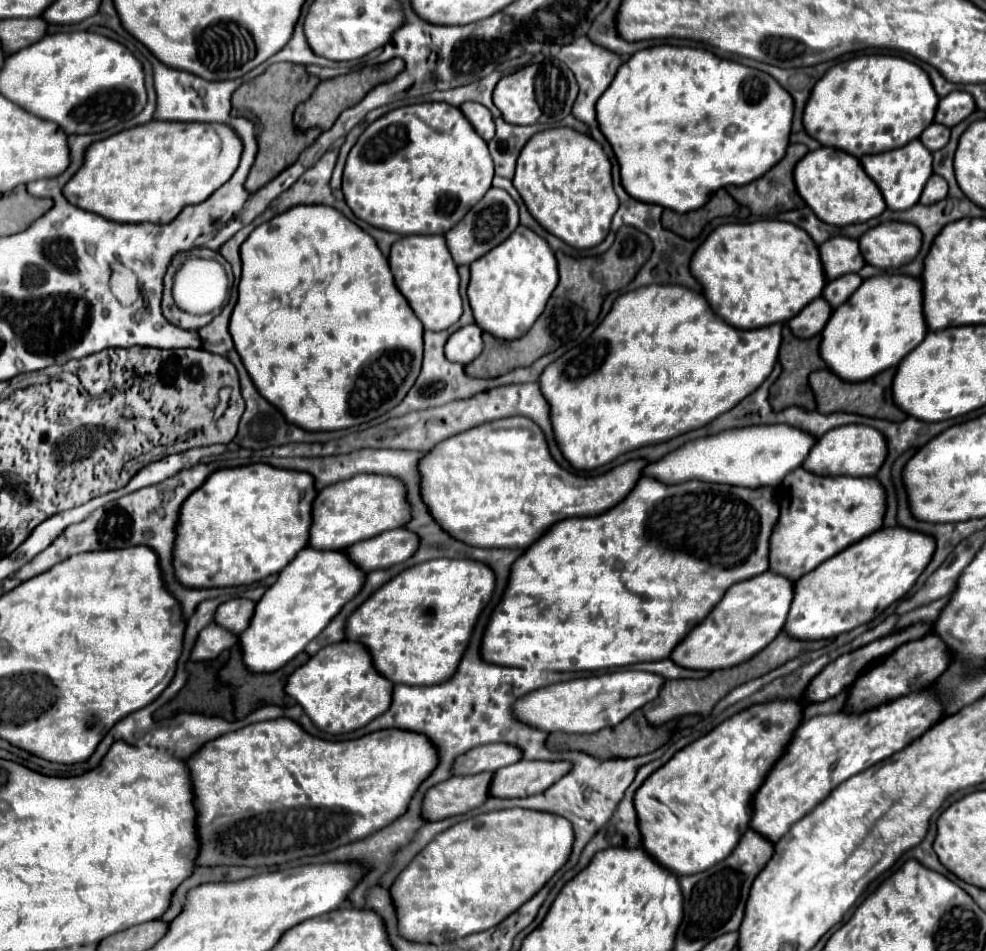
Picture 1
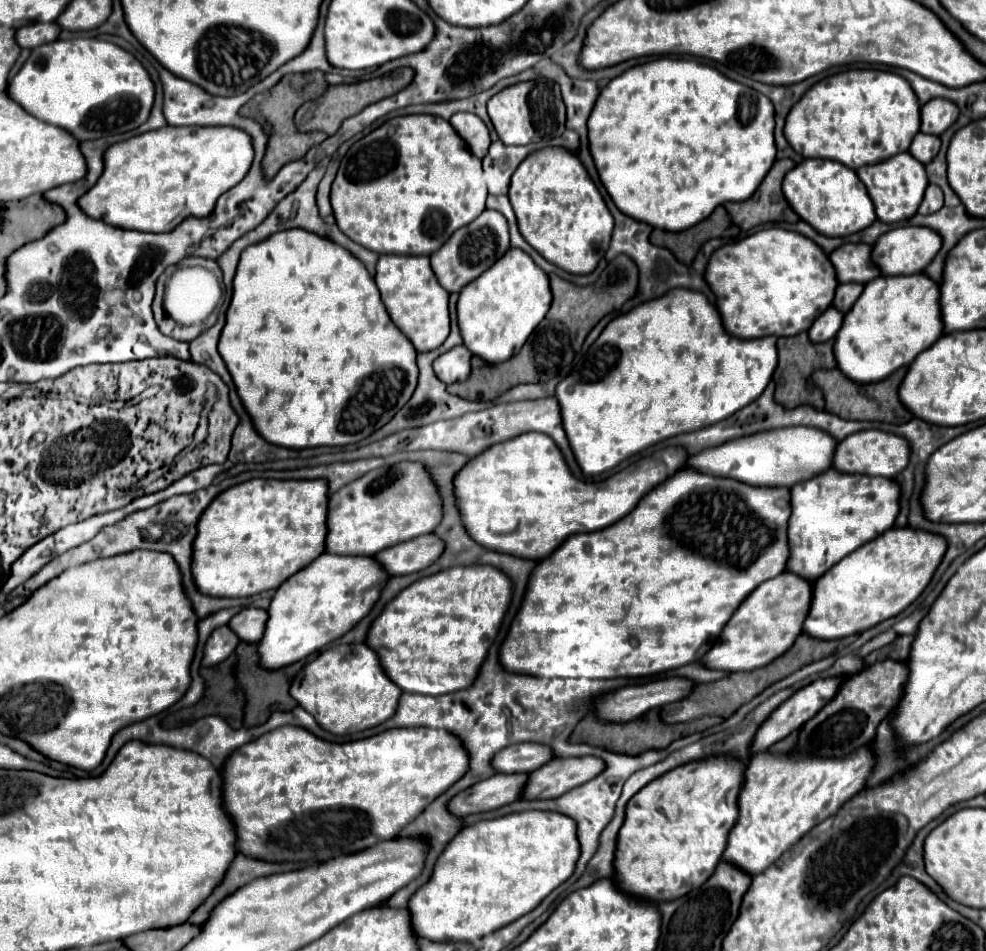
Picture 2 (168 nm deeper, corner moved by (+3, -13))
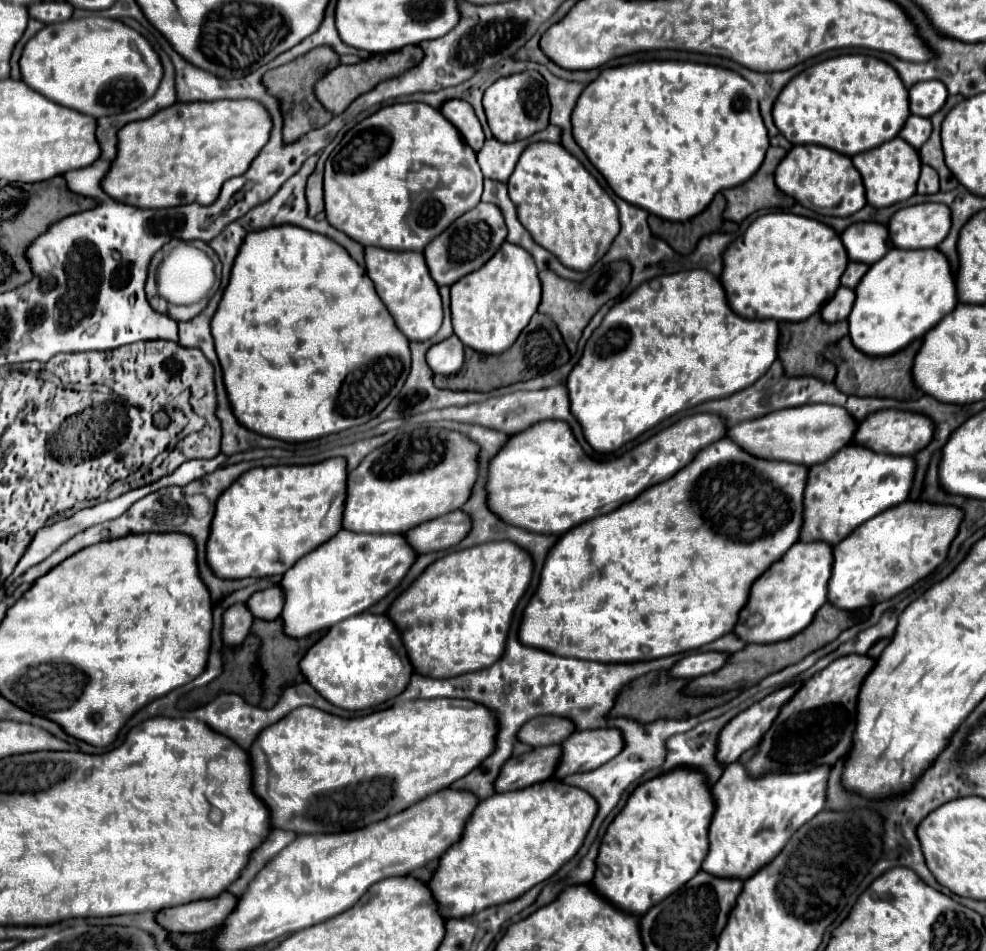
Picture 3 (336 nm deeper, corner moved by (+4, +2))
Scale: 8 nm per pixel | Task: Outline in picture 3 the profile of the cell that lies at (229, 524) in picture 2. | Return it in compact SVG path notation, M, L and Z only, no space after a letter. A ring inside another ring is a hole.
M344 457L326 459L314 465L278 465L246 471L218 497L216 503L216 515L206 549L206 557L214 573L222 579L284 575L298 559L332 539L342 529L346 479L348 471Z

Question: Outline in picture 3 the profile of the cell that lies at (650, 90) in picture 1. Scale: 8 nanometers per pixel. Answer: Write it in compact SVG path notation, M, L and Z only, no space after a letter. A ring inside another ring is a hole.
M648 61L604 69L596 81L586 85L574 107L572 135L620 199L668 221L696 217L718 191L750 179L770 147L758 111L758 95L746 79L722 67L684 61Z

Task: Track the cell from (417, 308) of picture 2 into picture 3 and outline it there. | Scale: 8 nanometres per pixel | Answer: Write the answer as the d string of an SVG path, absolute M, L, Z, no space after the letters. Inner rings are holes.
M366 247L364 265L366 265L366 275L372 279L378 297L394 317L398 329L410 341L426 341L434 337L442 325L442 301L438 285L432 281L428 267L424 263L424 255L416 251L400 253L378 247Z

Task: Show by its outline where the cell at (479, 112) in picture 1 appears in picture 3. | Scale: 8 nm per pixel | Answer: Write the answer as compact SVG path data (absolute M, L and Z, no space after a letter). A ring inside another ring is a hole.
M452 99L452 101L446 101L440 111L460 131L464 141L478 153L478 149L482 149L484 145L484 133L478 117L474 115L472 105L460 99Z

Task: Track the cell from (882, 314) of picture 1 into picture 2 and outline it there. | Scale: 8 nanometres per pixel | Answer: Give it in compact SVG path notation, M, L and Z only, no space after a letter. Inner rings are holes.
M923 274L879 276L865 284L863 296L845 314L843 326L833 340L833 356L837 368L851 380L859 380L859 384L879 382L901 366L909 366L941 334L939 286L933 280Z

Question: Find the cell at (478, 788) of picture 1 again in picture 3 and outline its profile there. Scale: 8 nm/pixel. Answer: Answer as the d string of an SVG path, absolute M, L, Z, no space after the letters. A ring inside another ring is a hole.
M548 745L536 747L530 753L508 759L500 771L500 777L496 779L496 793L524 789L554 777L556 767L560 763L560 755L560 745Z

